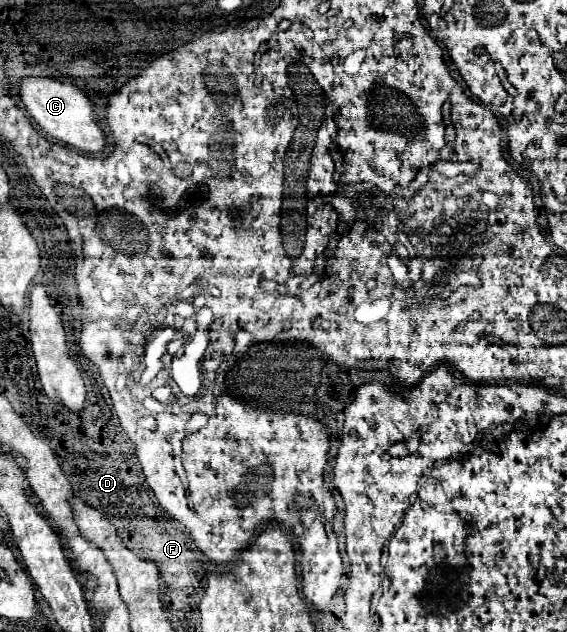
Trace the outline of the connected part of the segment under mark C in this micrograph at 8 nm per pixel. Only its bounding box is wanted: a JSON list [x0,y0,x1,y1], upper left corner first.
[21,77,107,153]

